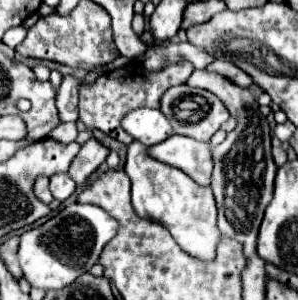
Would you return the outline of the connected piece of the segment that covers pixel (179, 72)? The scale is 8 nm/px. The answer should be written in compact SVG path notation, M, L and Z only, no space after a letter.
M133 60L131 64L119 68L119 70L109 70L103 76L97 78L93 86L81 86L79 90L79 120L87 126L87 130L101 130L103 134L123 142L131 144L133 138L121 128L121 120L127 112L147 106L147 108L159 108L159 98L175 84L185 84L187 78L191 76L193 68L191 62L177 62L177 64L167 64L163 70L149 72L143 70L139 60Z

